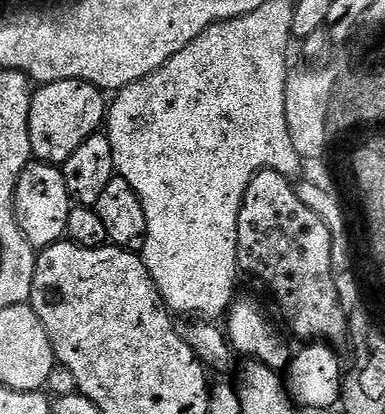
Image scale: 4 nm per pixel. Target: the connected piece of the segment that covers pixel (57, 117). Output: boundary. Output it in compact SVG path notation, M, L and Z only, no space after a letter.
M82 80L45 82L37 90L40 91L32 94L28 117L32 158L38 162L48 162L51 166L63 167L64 161L74 156L74 152L78 152L80 145L105 125L105 91Z

